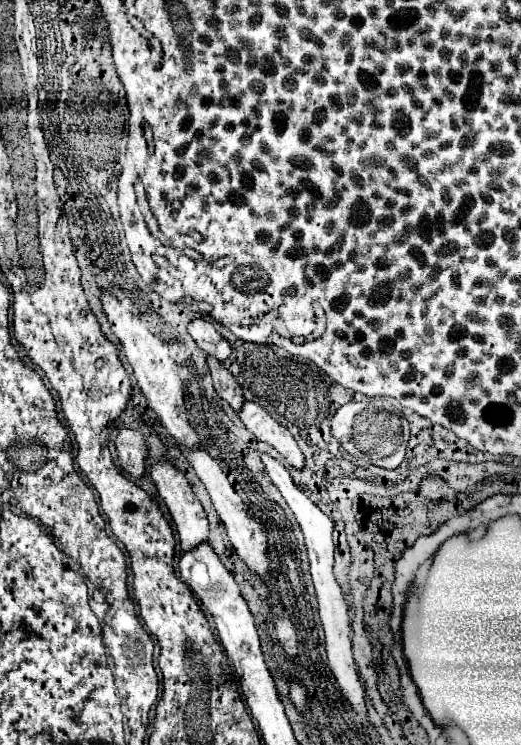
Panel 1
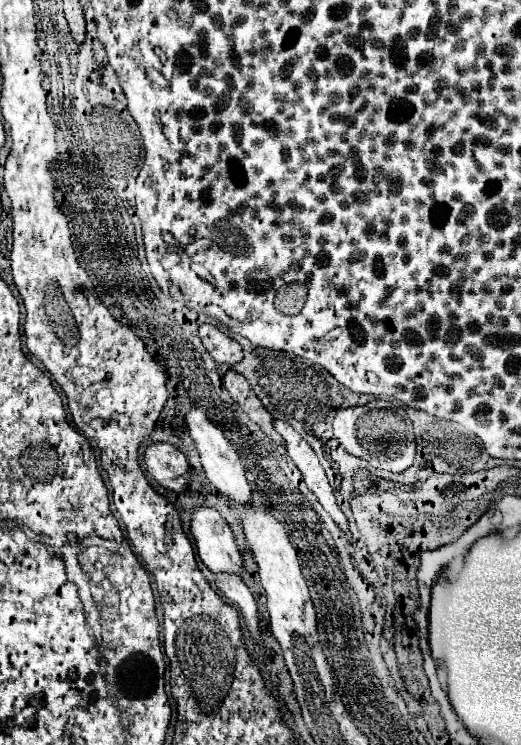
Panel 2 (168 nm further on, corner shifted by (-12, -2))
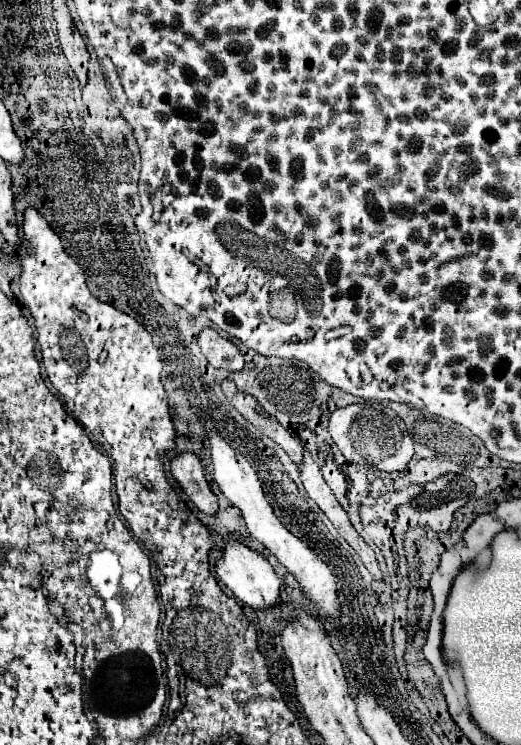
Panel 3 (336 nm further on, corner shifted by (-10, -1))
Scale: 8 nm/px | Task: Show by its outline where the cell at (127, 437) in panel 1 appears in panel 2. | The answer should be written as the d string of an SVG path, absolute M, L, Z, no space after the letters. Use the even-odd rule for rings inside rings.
M160 441L150 443L144 451L144 463L146 471L158 485L172 491L186 491L190 467L178 449L172 449L172 445L164 445Z

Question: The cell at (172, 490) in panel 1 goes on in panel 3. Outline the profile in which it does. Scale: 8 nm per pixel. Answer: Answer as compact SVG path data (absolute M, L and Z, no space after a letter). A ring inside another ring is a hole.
M230 540L224 550L224 556L216 564L216 572L218 572L218 578L230 588L230 592L240 602L248 604L250 608L266 610L266 608L280 604L280 578L276 576L276 572L268 560L264 560L260 554L246 548L244 544Z

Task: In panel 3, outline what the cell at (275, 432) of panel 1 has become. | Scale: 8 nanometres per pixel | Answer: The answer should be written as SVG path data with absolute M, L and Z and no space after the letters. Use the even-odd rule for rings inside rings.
M304 450L304 466L300 468L300 474L302 474L302 484L308 492L308 496L320 506L320 510L328 516L328 520L336 526L336 530L340 532L340 536L356 550L356 554L360 556L360 560L364 562L364 566L370 570L372 578L376 582L382 580L382 572L378 568L378 562L376 562L376 556L374 556L374 550L366 544L366 540L354 530L354 526L350 524L348 520L348 514L346 510L338 504L338 500L334 498L332 490L328 488L328 484L324 482L322 478L322 472L318 468L318 464L312 460L310 452Z

